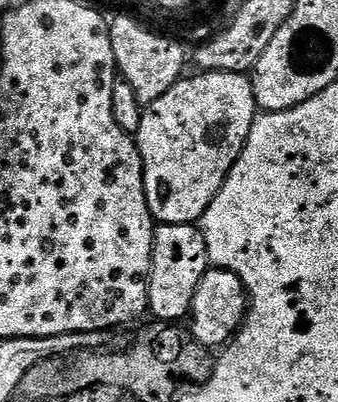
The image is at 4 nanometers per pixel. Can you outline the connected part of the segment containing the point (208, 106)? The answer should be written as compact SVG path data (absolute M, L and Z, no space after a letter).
M229 71L195 74L182 77L162 97L158 97L158 101L143 108L144 116L134 136L144 162L148 204L157 224L199 224L206 209L222 189L230 169L238 161L258 114L252 80L248 75Z

